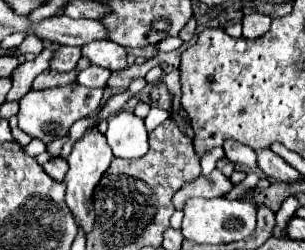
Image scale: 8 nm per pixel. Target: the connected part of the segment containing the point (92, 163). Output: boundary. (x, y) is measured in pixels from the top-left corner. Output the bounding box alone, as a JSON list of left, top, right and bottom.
[65,128,113,234]

